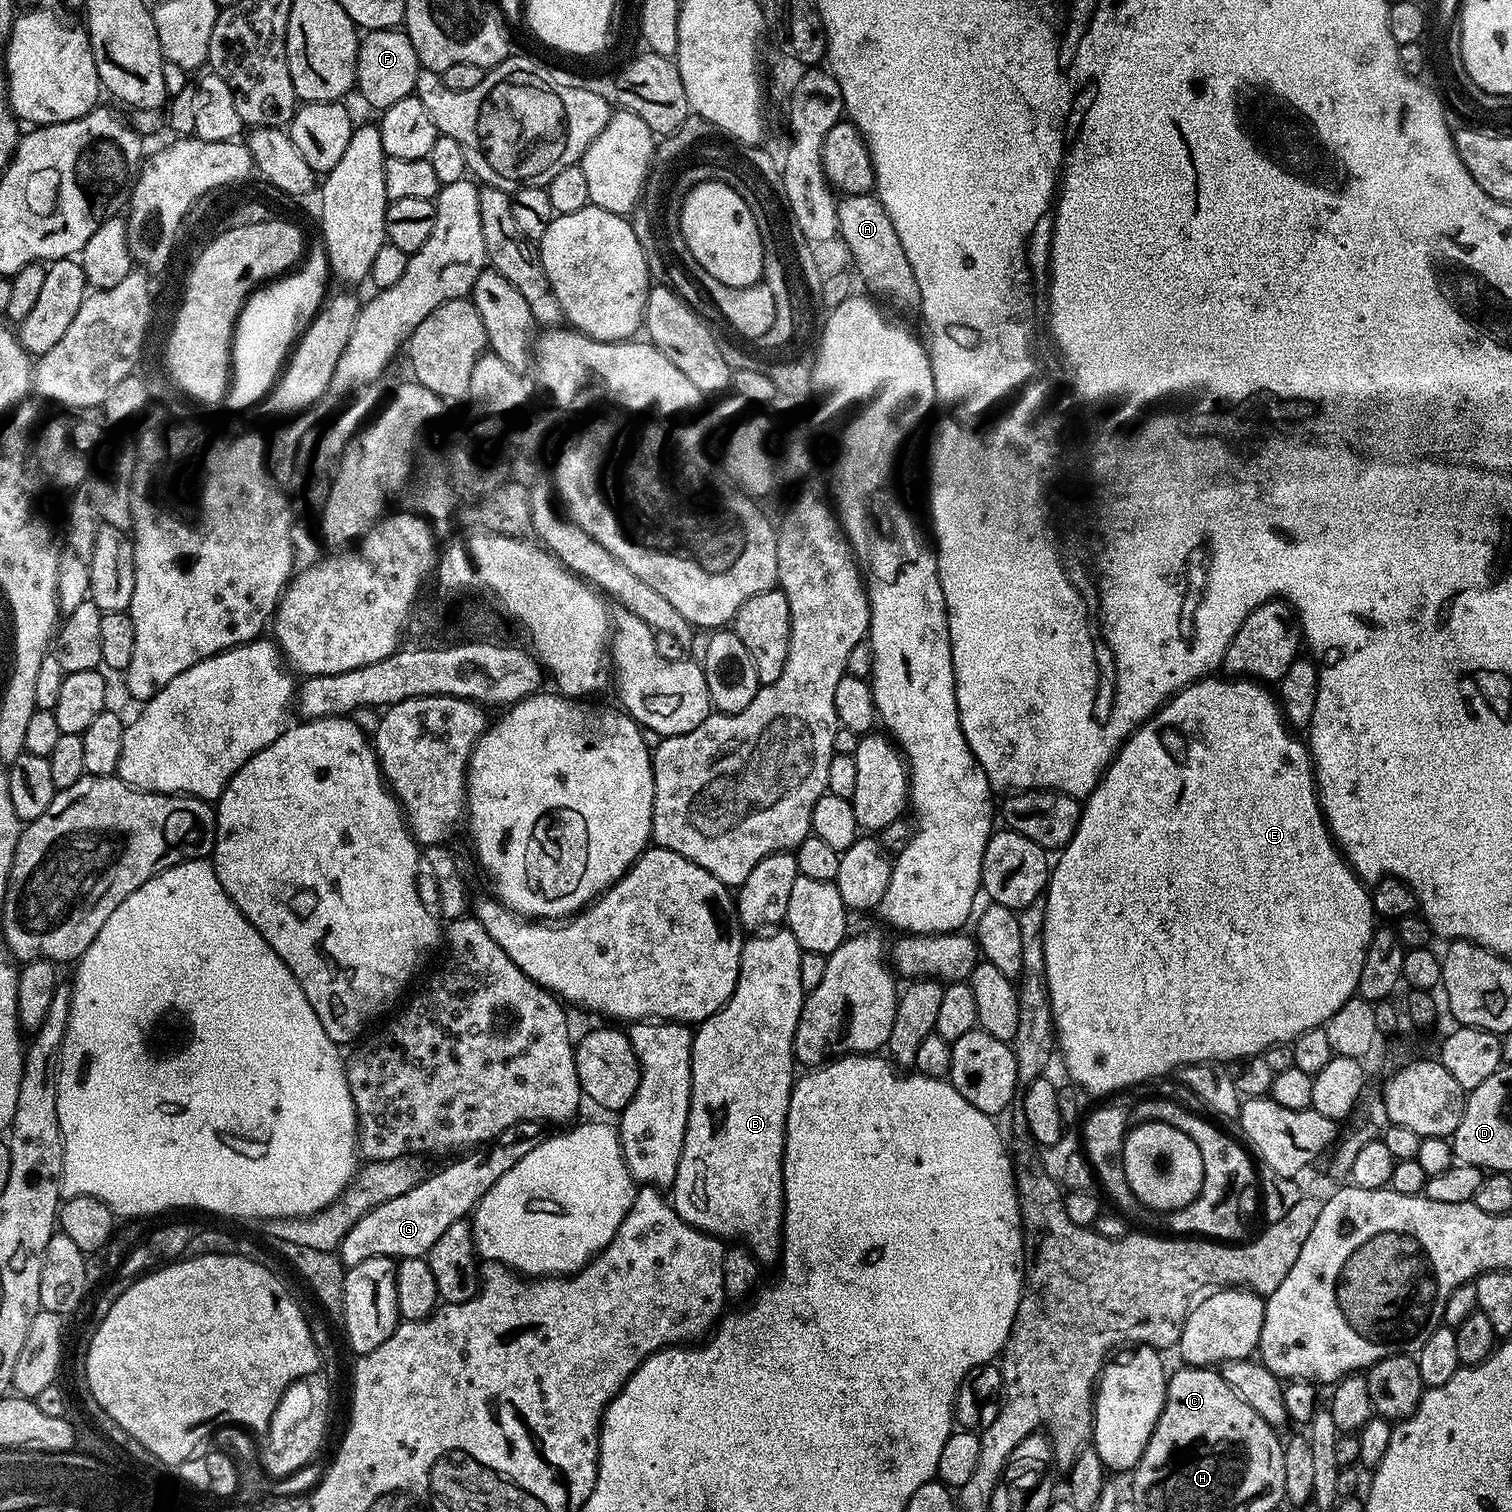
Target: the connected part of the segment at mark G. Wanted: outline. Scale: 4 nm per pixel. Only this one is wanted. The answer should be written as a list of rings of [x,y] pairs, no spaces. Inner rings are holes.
[[[535,1120],[518,1122],[514,1127],[502,1130],[502,1134],[487,1146],[465,1151],[463,1153],[465,1156],[461,1160],[446,1165],[441,1172],[436,1172],[433,1176],[432,1173],[425,1175],[422,1183],[414,1186],[414,1190],[406,1190],[406,1194],[398,1194],[398,1198],[390,1198],[390,1202],[382,1202],[376,1208],[370,1209],[364,1217],[354,1223],[353,1228],[342,1238],[338,1249],[340,1261],[348,1268],[353,1268],[358,1266],[358,1262],[366,1262],[366,1258],[378,1258],[379,1256],[427,1257],[434,1242],[438,1242],[438,1238],[442,1238],[442,1234],[446,1234],[449,1226],[465,1219],[475,1209],[476,1203],[490,1190],[490,1186],[494,1186],[494,1182],[498,1182],[498,1178],[502,1178],[502,1174],[506,1174],[506,1170],[510,1170],[510,1166],[514,1166],[522,1158],[526,1158],[526,1154],[530,1154],[530,1150],[534,1150],[534,1146],[538,1146],[540,1141],[545,1139],[546,1132],[540,1128],[543,1127]]]

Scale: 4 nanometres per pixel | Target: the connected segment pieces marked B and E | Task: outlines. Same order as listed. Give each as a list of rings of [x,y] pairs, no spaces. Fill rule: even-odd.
[[[786,926],[777,927],[767,934],[756,934],[744,940],[740,955],[740,973],[738,982],[734,986],[734,994],[710,1018],[701,1020],[692,1037],[692,1089],[690,1090],[690,1106],[688,1107],[688,1121],[682,1154],[678,1162],[676,1180],[670,1189],[670,1203],[683,1220],[694,1226],[699,1232],[706,1232],[709,1236],[725,1238],[736,1236],[737,1241],[743,1242],[756,1257],[761,1265],[775,1265],[782,1256],[782,1233],[784,1230],[784,1131],[788,1107],[792,1097],[792,1064],[794,1053],[792,1043],[798,1026],[800,1011],[804,1005],[806,995],[800,984],[800,953],[802,949],[794,938],[794,934]]]
[[[1201,678],[1193,684],[1187,684],[1171,697],[1159,710],[1149,716],[1120,747],[1116,757],[1112,759],[1104,776],[1096,789],[1083,801],[1080,810],[1080,821],[1074,830],[1073,837],[1055,858],[1054,867],[1048,877],[1046,899],[1042,904],[1044,909],[1044,961],[1046,962],[1046,982],[1048,983],[1048,997],[1054,1017],[1054,1040],[1058,1045],[1059,1055],[1062,1057],[1064,1067],[1068,1069],[1071,1083],[1081,1084],[1092,1096],[1108,1098],[1113,1094],[1123,1093],[1126,1088],[1132,1088],[1143,1080],[1152,1080],[1155,1076],[1164,1076],[1167,1072],[1175,1073],[1185,1064],[1207,1064],[1209,1062],[1228,1062],[1236,1060],[1243,1062],[1251,1057],[1263,1054],[1275,1044],[1287,1044],[1311,1028],[1327,1025],[1328,1019],[1338,1011],[1348,1000],[1353,999],[1358,986],[1358,974],[1362,974],[1362,962],[1366,958],[1368,943],[1372,941],[1374,931],[1374,913],[1372,898],[1365,881],[1361,880],[1352,870],[1351,864],[1344,859],[1337,843],[1332,838],[1324,819],[1324,810],[1320,806],[1320,798],[1316,791],[1316,774],[1309,749],[1303,739],[1295,740],[1291,736],[1289,725],[1282,715],[1281,705],[1277,697],[1267,692],[1263,683],[1251,678],[1224,678],[1228,680],[1212,680],[1216,678]]]

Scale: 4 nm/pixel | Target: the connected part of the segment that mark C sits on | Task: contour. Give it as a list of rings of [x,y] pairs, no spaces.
[[[1180,1366],[1168,1377],[1168,1389],[1166,1390],[1166,1402],[1162,1406],[1162,1414],[1150,1434],[1150,1442],[1142,1454],[1140,1463],[1136,1465],[1140,1476],[1160,1476],[1160,1452],[1172,1452],[1176,1444],[1188,1444],[1192,1436],[1208,1436],[1208,1440],[1244,1440],[1248,1448],[1252,1448],[1252,1460],[1260,1460],[1260,1476],[1252,1476],[1252,1480],[1264,1480],[1268,1476],[1268,1488],[1284,1488],[1283,1478],[1283,1454],[1284,1444],[1276,1437],[1277,1429],[1267,1424],[1253,1408],[1246,1406],[1242,1398],[1223,1380],[1219,1371],[1211,1367],[1193,1368],[1191,1366]]]

